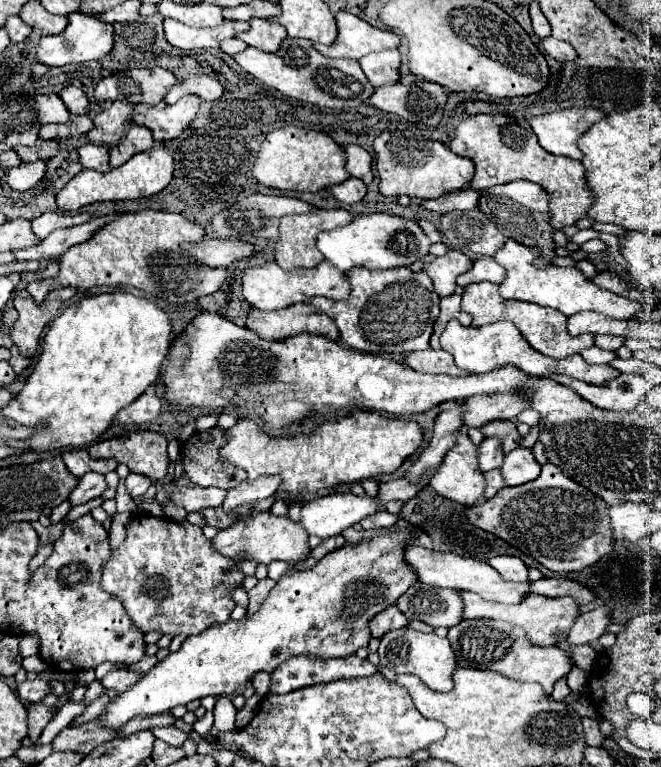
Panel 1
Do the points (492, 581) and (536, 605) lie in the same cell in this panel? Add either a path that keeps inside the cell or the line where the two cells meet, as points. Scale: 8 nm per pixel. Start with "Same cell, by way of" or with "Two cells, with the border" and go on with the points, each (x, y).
Two cells, with the border (459, 591), (473, 592), (484, 600), (498, 601), (504, 604), (517, 604), (529, 593)

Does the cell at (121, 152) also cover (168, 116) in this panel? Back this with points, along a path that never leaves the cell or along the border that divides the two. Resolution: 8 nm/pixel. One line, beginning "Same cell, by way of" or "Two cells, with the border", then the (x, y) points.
Two cells, with the border (133, 123), (146, 126), (146, 128), (149, 128), (152, 131), (154, 140), (156, 142)

